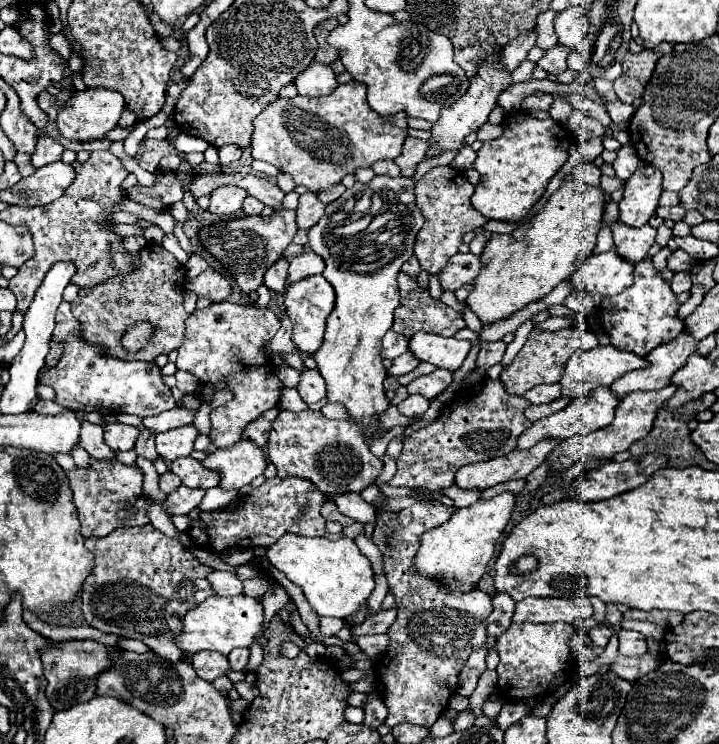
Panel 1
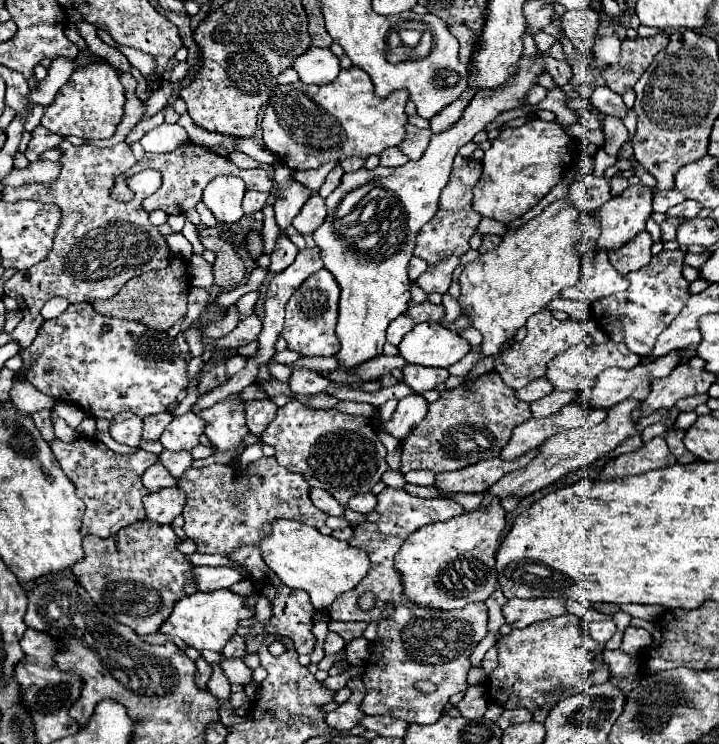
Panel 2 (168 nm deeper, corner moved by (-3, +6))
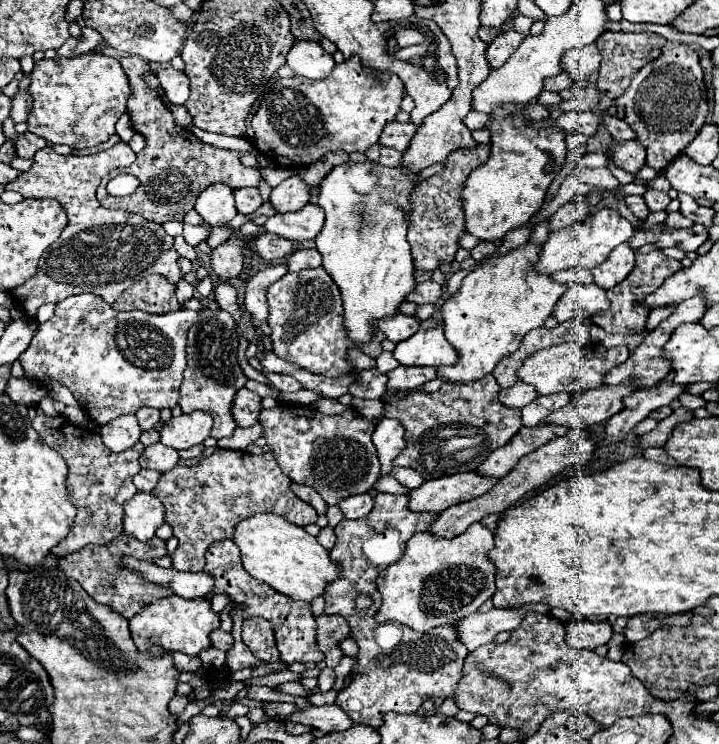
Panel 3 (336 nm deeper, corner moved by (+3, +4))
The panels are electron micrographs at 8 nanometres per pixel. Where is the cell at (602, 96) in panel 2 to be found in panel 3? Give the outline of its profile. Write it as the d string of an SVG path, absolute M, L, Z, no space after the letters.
M604 113L604 125L606 129L610 131L610 135L616 139L616 141L630 141L630 139L636 139L636 133L630 131L630 127L622 121L622 119L616 119L608 113Z

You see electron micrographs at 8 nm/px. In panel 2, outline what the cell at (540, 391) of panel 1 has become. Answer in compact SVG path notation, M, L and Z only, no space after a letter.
M540 377L536 381L532 381L530 385L526 385L524 389L518 389L516 391L516 397L520 401L526 401L526 403L532 403L532 401L538 401L546 395L550 395L554 391L554 385L550 385L550 381L546 381L546 377Z

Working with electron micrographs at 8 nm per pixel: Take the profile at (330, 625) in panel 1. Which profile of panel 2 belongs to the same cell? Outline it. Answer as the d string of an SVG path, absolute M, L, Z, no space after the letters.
M328 631L328 635L326 635L326 643L324 643L324 651L326 651L326 655L338 653L340 649L344 649L344 641L342 641L342 637L340 637L338 633Z

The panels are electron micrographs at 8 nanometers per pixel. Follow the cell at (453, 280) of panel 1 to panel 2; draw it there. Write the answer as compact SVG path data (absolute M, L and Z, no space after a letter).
M444 257L444 261L438 261L436 265L428 267L416 283L426 291L426 293L446 293L450 283L452 283L452 271L460 265L460 257Z

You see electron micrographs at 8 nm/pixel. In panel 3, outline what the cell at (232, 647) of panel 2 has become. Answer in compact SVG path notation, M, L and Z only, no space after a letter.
M220 627L210 633L210 641L212 641L212 645L214 645L216 649L222 649L222 651L228 651L228 649L232 647L232 643L234 643L232 635L226 633L226 631L222 631Z

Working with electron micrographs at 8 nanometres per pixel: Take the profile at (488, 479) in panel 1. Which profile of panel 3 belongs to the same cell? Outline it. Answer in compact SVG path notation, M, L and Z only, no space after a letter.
M458 473L448 475L440 479L424 481L418 489L412 489L408 493L410 511L428 511L428 513L440 513L446 507L470 501L474 497L480 497L488 493L496 479L482 477L478 473Z

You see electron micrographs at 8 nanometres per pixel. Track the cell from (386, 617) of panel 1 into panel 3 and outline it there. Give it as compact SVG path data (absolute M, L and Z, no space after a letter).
M322 613L318 617L318 649L326 655L326 665L336 667L342 659L340 641L344 641L350 635L350 627L342 615L328 615Z

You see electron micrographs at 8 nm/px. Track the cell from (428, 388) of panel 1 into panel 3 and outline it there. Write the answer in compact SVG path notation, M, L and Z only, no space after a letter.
M398 365L396 369L388 371L388 387L392 389L416 389L426 381L436 379L434 367L404 367Z

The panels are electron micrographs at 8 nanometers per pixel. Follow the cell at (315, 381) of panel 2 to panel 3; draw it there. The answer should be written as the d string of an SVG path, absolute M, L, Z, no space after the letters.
M266 373L266 377L270 379L270 383L278 389L278 391L298 391L302 389L302 385L290 377L290 375L282 375L282 373Z

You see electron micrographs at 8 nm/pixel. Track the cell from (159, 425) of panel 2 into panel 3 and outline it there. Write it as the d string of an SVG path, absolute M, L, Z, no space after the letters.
M142 407L142 409L138 409L136 417L138 417L140 427L142 427L144 431L148 431L148 429L152 429L152 427L160 421L160 411L154 409L154 407Z

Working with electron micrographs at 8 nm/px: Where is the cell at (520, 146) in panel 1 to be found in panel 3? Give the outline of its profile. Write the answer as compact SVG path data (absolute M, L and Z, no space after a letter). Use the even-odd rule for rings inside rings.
M505 104L490 113L490 159L478 165L466 179L460 193L462 209L466 215L466 231L480 241L500 241L508 231L526 225L540 205L544 203L546 191L566 159L566 133L558 129L532 129L524 117L517 117L518 108L525 104ZM510 112L510 113L505 113ZM546 151L554 161L554 171L546 173Z

